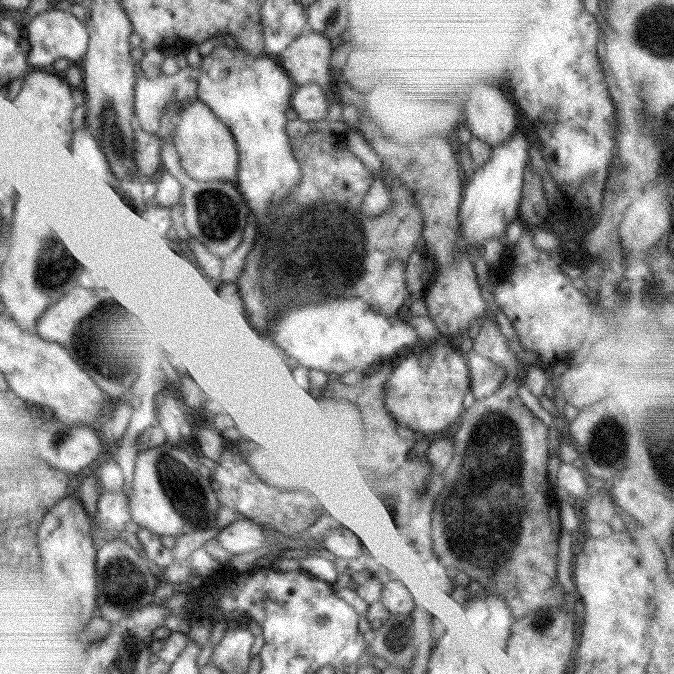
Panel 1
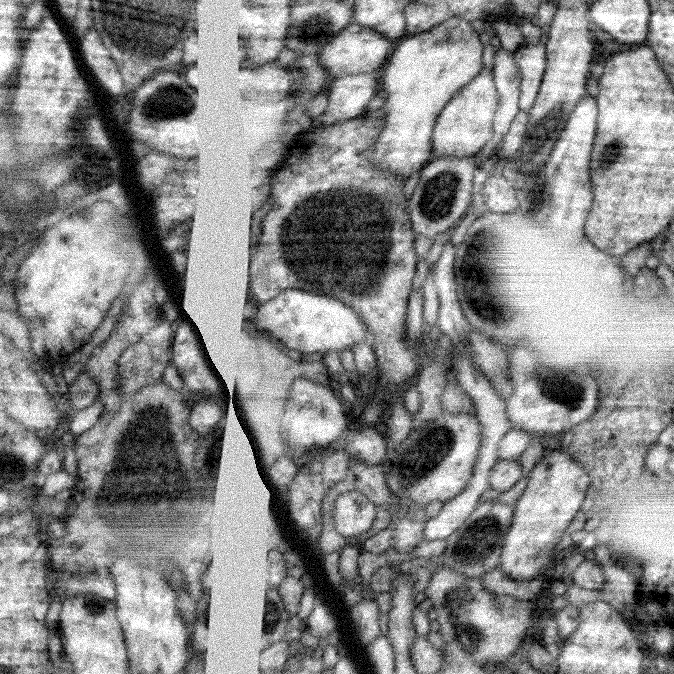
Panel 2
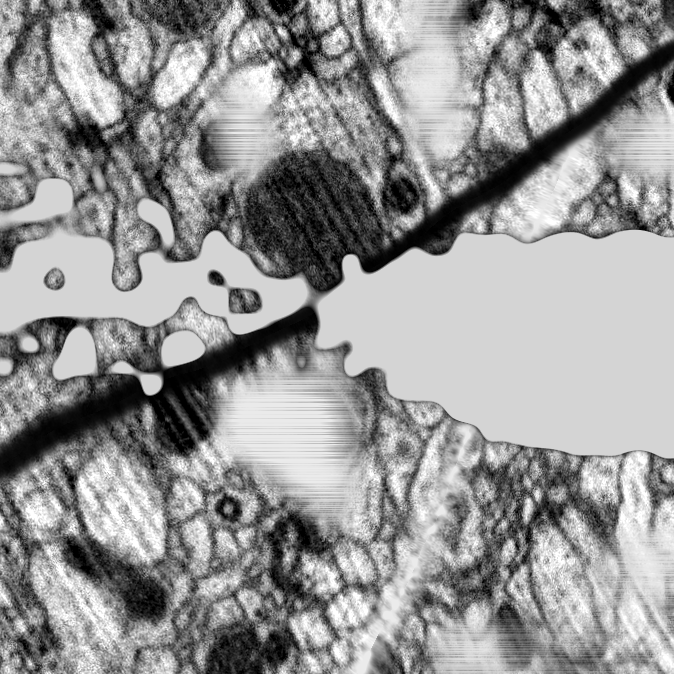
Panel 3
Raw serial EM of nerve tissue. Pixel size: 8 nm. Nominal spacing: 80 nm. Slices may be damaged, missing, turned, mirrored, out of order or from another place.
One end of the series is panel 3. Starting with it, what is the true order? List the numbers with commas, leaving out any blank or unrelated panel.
3, 2, 1

